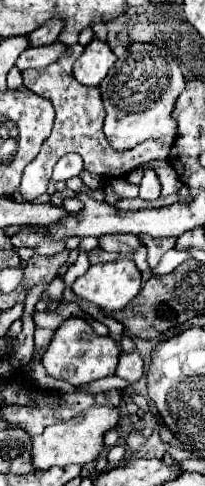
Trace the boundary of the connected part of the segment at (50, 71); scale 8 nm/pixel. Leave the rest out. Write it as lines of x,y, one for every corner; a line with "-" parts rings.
81,44
69,46
61,58
57,58
55,62
51,62
45,68
39,70
23,70
23,84
25,88
29,88
31,92
35,92
41,98
49,98
53,108
55,108
55,124
53,124
53,132
49,134
49,138
43,142
41,152
37,154
35,160
31,160
23,172
23,180
21,180
21,196
29,202
39,198
41,194
47,192
47,184
52,178
53,166
57,164
57,160
67,154
67,152
77,152
83,162
85,162
85,170
89,170
91,174
99,174
99,176
107,176
107,178
121,178
127,172
135,170
139,164
149,162
149,160
167,160
169,158
169,150
171,146
161,142
161,140
147,140
137,144
131,150
125,152
117,152
109,146
105,134
103,134
103,120
105,120
105,108
103,108
103,100
99,94
97,86
83,86
73,78
73,62
79,58
79,54
83,52

